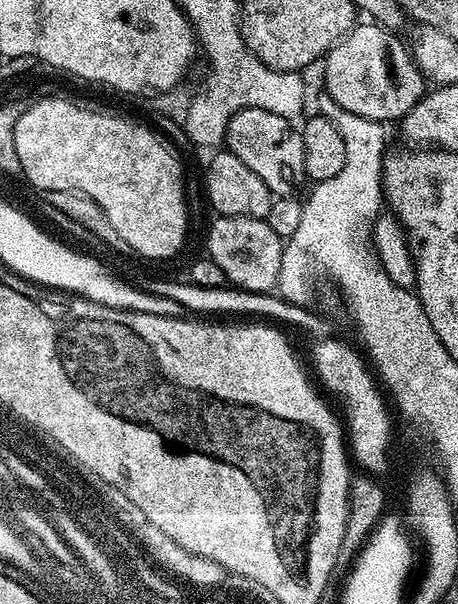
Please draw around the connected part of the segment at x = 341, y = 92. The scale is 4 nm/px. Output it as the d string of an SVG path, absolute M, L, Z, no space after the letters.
M360 22L323 57L323 91L342 110L371 120L399 122L426 95L425 78L412 61L409 45L396 36L375 22Z

